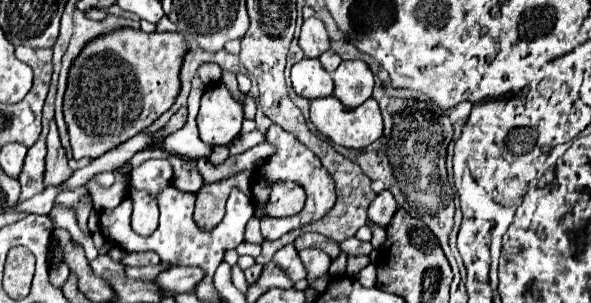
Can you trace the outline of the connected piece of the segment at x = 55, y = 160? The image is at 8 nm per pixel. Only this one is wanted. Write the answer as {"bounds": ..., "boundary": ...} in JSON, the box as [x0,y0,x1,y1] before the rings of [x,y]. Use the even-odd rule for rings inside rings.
{"bounds":[45,120,73,186],"boundary":[[[51,120],[51,130],[47,134],[47,162],[45,162],[45,186],[59,186],[65,182],[73,170],[67,166],[65,150],[59,142],[59,132],[55,126],[55,120]]]}

